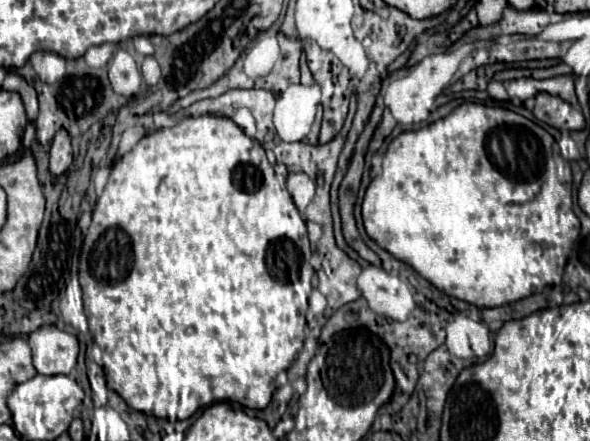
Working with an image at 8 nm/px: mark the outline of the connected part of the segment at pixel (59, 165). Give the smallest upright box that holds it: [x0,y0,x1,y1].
[49,129,73,175]

